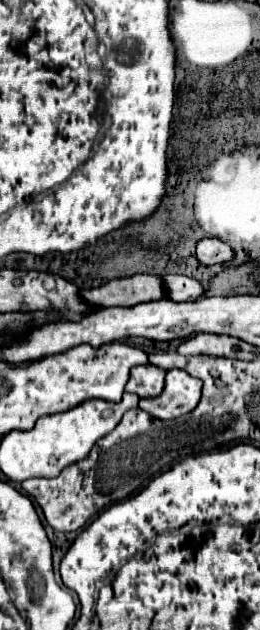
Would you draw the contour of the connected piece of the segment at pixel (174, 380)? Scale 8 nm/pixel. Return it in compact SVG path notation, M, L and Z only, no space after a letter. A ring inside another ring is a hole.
M169 370L165 388L157 398L139 400L139 408L159 420L171 420L191 412L201 400L203 382L185 370Z

